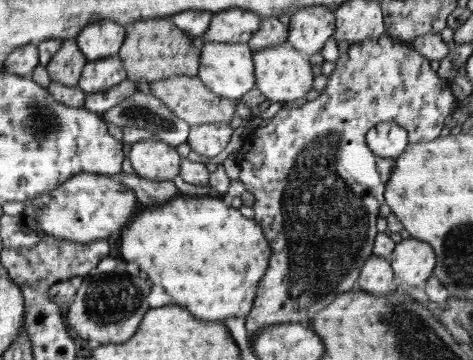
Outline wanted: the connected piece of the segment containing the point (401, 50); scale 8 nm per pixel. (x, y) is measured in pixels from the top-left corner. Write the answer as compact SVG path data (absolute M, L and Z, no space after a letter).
M386 33L378 38L364 39L349 44L347 53L341 53L339 59L334 62L333 73L328 75L327 85L320 91L320 95L316 99L313 101L305 100L299 104L281 108L265 127L254 128L244 139L245 148L236 154L236 160L240 167L238 179L243 182L245 189L255 197L255 202L252 205L255 211L254 220L259 227L262 227L271 249L269 267L265 271L264 278L257 285L255 301L253 301L253 307L251 307L251 311L246 317L247 321L245 321L249 339L253 339L257 335L257 331L261 331L264 327L271 327L271 325L297 323L308 326L313 315L317 315L321 308L333 303L337 295L358 287L361 271L365 267L367 259L371 259L371 255L373 255L373 242L378 232L375 223L379 217L379 207L385 204L385 186L394 164L392 158L380 158L370 151L366 144L366 135L369 129L381 122L393 122L404 127L408 133L408 141L411 143L430 142L444 133L444 121L448 115L453 113L456 106L456 95L453 93L451 82L439 77L437 72L431 68L430 62L429 59L419 54L410 43L403 43Z

